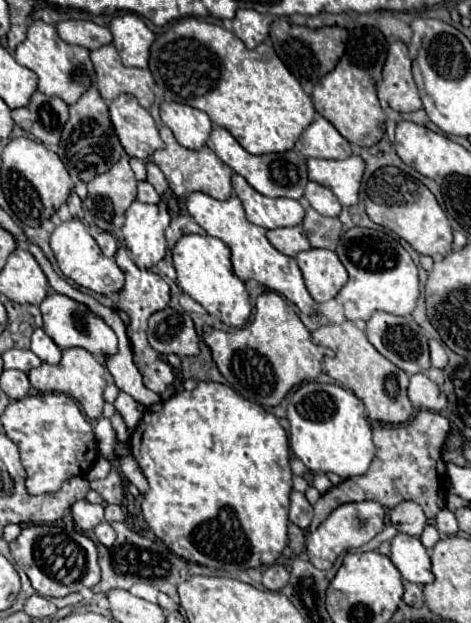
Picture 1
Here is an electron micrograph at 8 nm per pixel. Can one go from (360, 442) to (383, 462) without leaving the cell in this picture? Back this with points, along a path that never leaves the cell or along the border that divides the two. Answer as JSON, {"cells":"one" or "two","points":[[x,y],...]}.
{"cells":"two","points":[[344,479],[366,474],[373,458],[376,456],[377,447],[372,441],[371,422]]}

